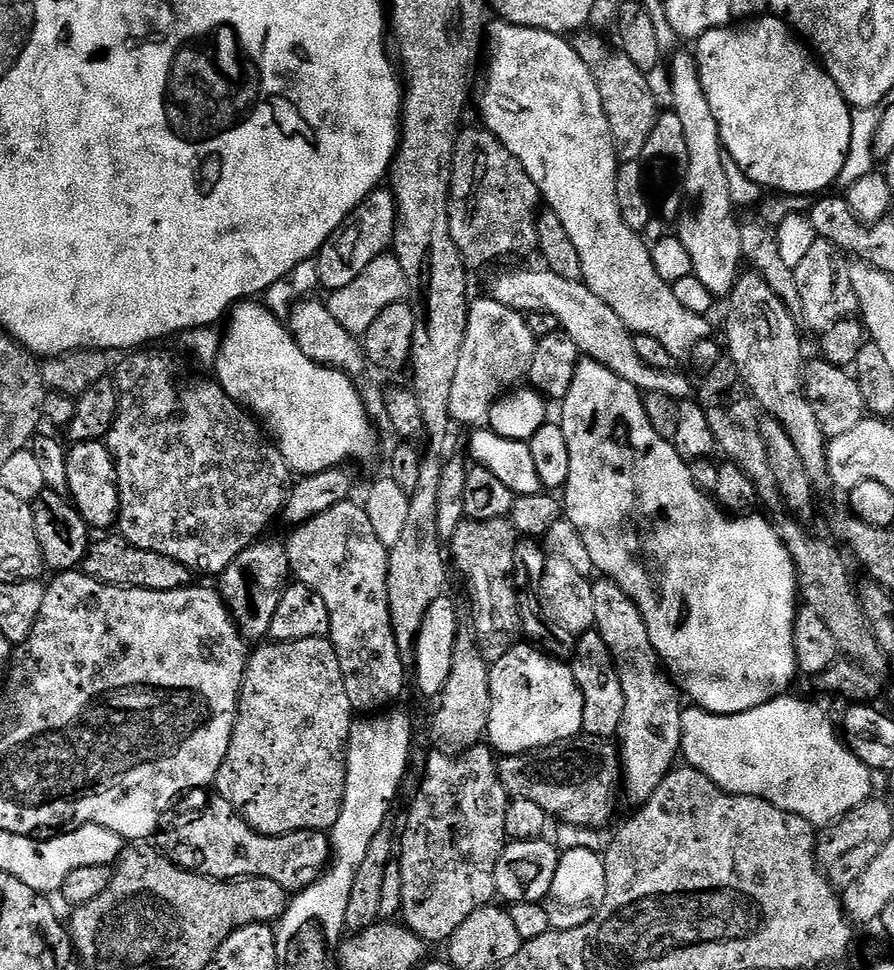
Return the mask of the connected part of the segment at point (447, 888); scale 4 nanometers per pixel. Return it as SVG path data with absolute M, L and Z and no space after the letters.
M477 746L459 754L435 751L429 754L424 764L420 789L412 800L404 833L398 836L398 908L402 913L402 923L432 946L439 940L440 943L447 942L454 930L458 930L458 926L462 926L462 922L474 914L474 910L493 903L496 896L496 867L506 847L506 810L510 799L500 782L498 760L491 747Z

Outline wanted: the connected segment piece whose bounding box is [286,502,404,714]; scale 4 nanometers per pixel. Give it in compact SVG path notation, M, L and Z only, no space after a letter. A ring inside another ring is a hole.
M345 502L343 504L335 504L330 510L326 510L322 514L318 514L314 518L310 518L302 525L293 527L292 537L286 540L286 555L288 558L288 566L291 575L295 577L301 584L305 584L310 591L316 595L324 604L324 609L328 612L328 631L327 639L331 640L332 648L336 652L336 657L340 663L340 673L344 679L344 696L348 699L348 704L357 713L372 714L377 710L384 710L389 707L391 700L396 700L400 696L400 691L404 688L404 666L400 651L396 646L392 623L390 622L390 612L388 610L388 587L386 586L386 578L388 577L388 549L382 547L374 534L370 522L366 518L363 507L359 503Z

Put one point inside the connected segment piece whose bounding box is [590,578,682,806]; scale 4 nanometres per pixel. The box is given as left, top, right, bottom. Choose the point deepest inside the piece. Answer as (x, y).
(649, 733)

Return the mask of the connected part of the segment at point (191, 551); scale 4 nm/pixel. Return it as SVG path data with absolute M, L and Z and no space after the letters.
M140 350L135 354L128 354L123 357L120 365L115 365L116 384L114 391L118 397L116 409L116 421L112 423L112 429L106 437L106 447L112 456L112 464L116 467L116 489L120 495L120 515L118 517L119 535L125 544L150 550L154 554L162 554L174 562L188 568L189 573L201 572L204 576L219 577L220 573L226 570L244 553L257 543L258 538L268 528L268 523L283 509L286 503L286 484L272 477L272 468L260 449L261 429L255 423L244 424L240 417L241 409L226 395L226 393L213 390L213 392L191 392L188 388L176 384L176 364L168 356L160 352L148 352L152 350Z

